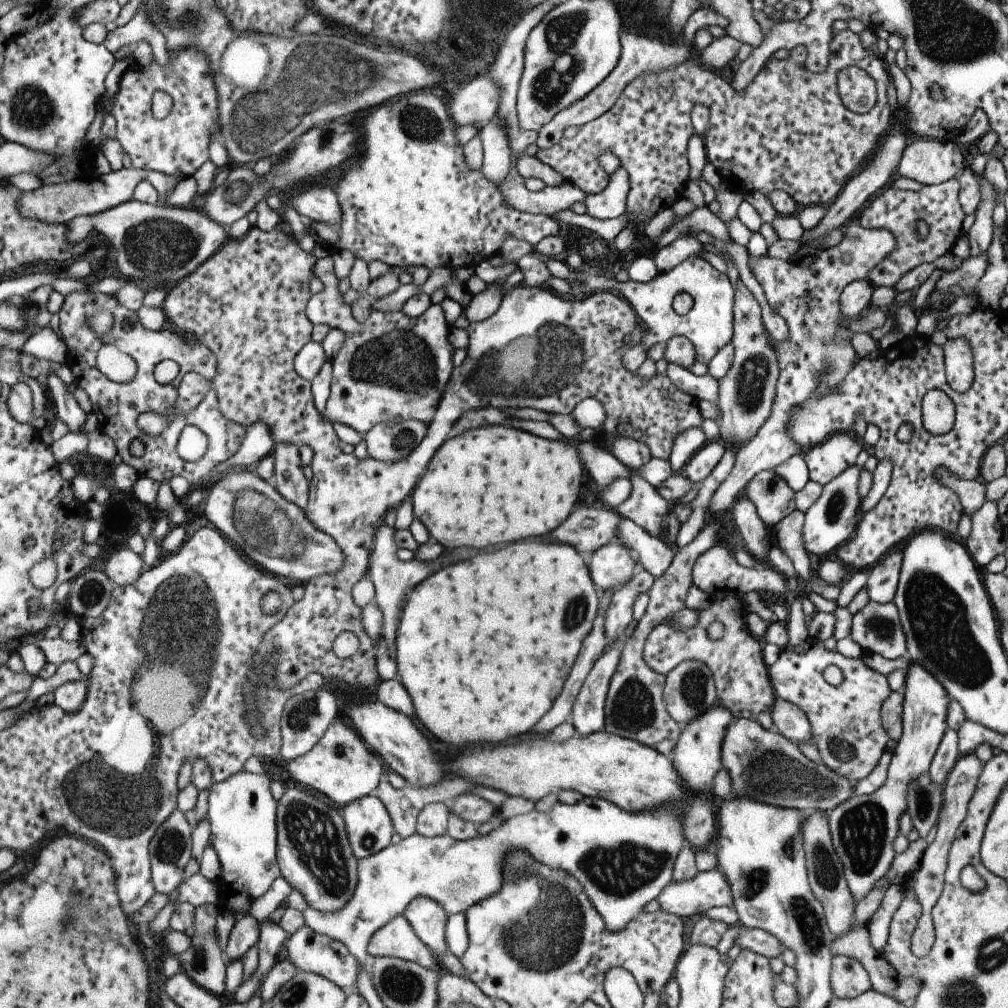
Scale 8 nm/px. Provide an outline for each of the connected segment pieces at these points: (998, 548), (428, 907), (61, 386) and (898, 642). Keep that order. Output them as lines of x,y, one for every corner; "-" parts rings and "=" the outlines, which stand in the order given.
985,502
971,516
971,532
963,542
975,564
987,566
997,554
1005,552
1003,532
997,530
997,502
=
415,898
407,912
405,918
409,918
411,926
419,934
419,938
437,952
437,956
447,956
449,944
447,944
447,922
451,920
451,914
447,908
433,900
433,898
=
45,372
43,378
47,382
47,390
51,394
51,400
55,402
59,420
63,424
67,424
69,432
87,434
87,432
83,432
83,426
85,426
85,420
87,420
87,412
77,404
77,398
69,390
67,382
57,372
=
871,602
863,606
851,620
849,638
857,642
865,654
877,654
885,660
907,658
907,640
899,622
899,610
893,602

